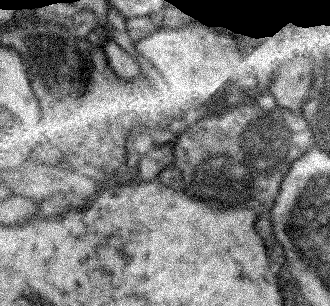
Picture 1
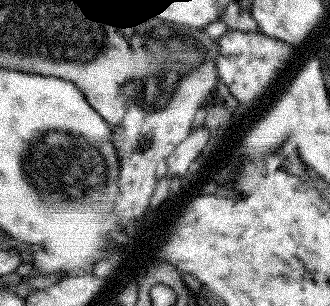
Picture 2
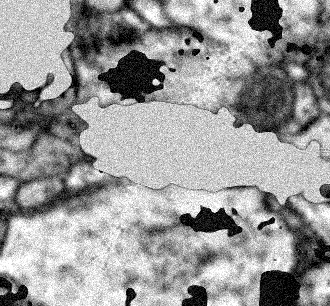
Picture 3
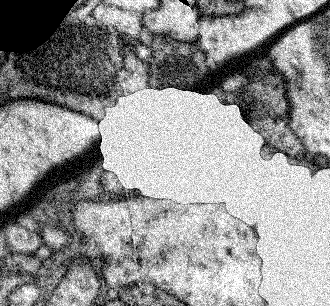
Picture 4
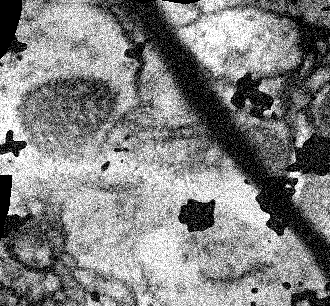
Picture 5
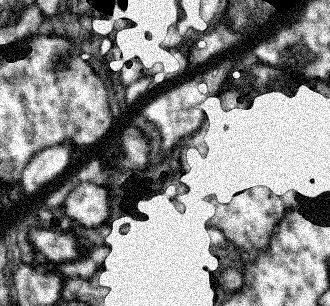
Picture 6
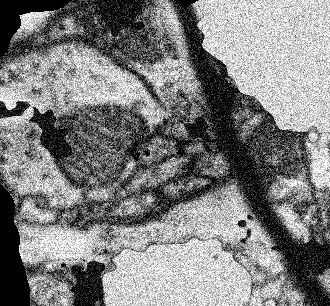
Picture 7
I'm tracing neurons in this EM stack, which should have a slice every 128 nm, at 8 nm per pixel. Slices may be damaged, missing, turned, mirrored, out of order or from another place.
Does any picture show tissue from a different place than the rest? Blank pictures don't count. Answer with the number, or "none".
6

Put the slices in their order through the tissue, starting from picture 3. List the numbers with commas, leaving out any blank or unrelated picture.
3, 1, 5, 7, 4, 2

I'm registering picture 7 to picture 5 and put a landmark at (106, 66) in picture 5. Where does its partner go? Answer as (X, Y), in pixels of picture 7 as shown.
(120, 89)

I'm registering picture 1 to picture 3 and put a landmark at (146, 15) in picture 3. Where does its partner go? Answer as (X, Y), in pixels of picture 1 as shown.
(112, 57)

